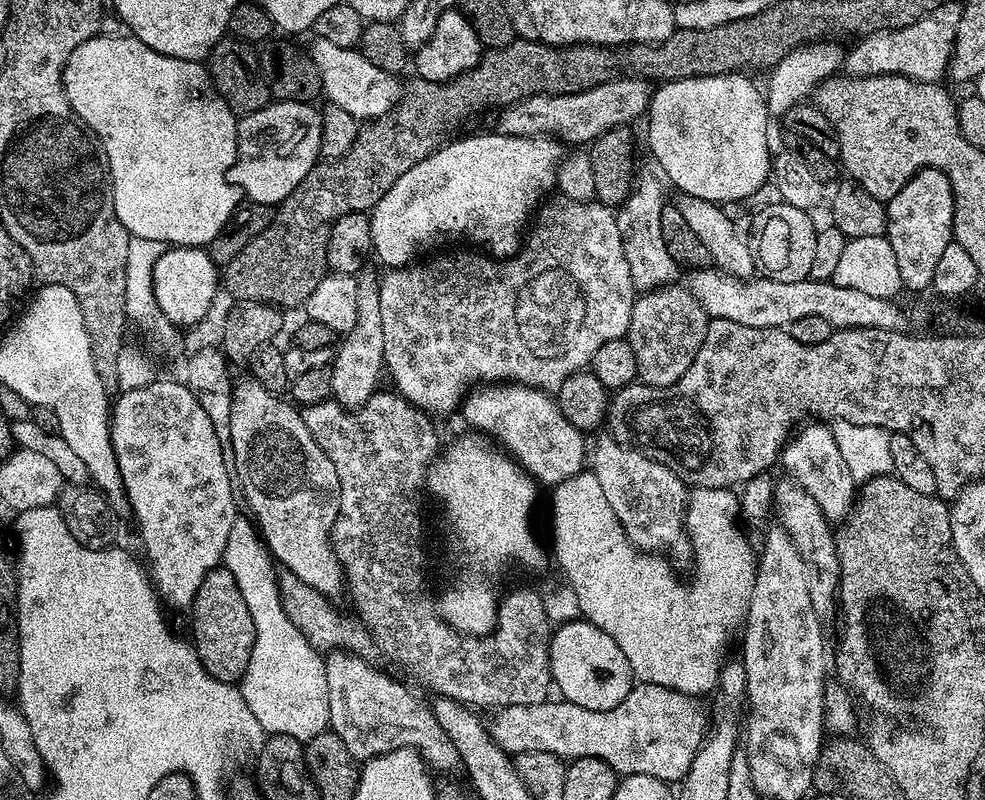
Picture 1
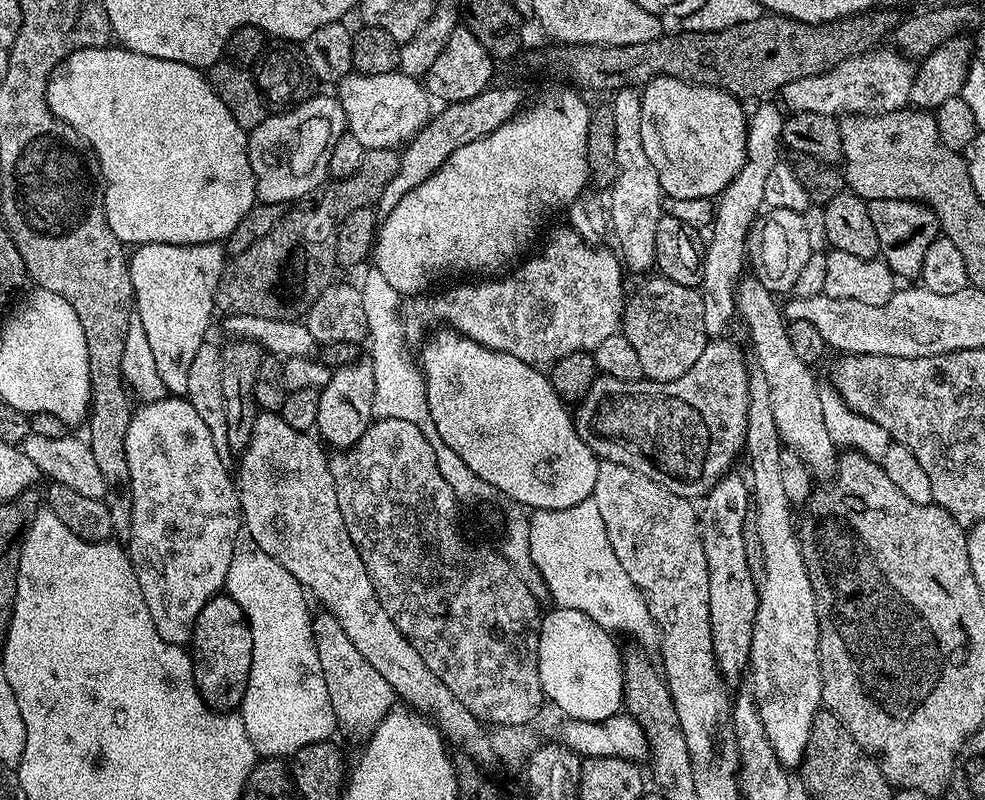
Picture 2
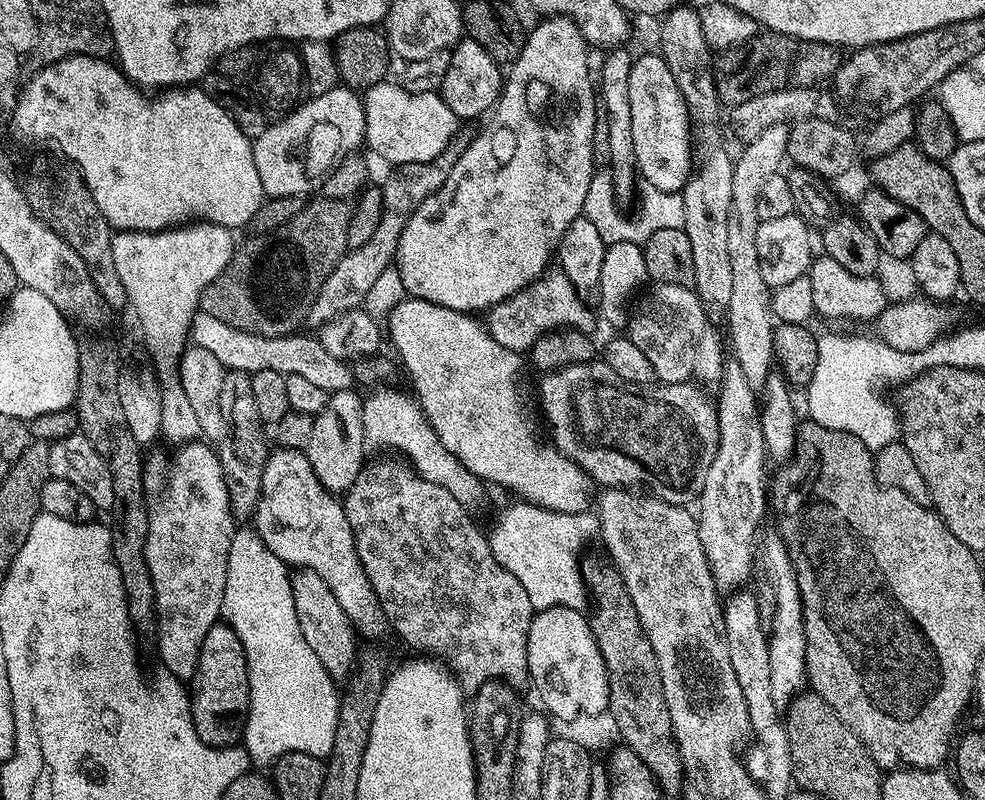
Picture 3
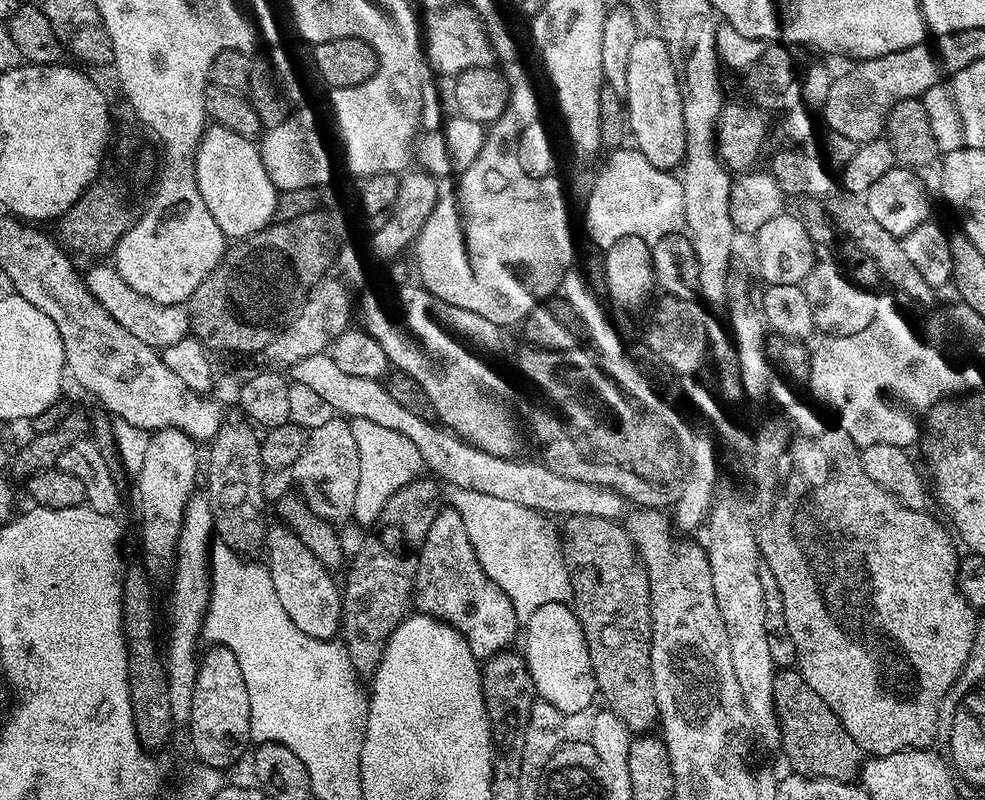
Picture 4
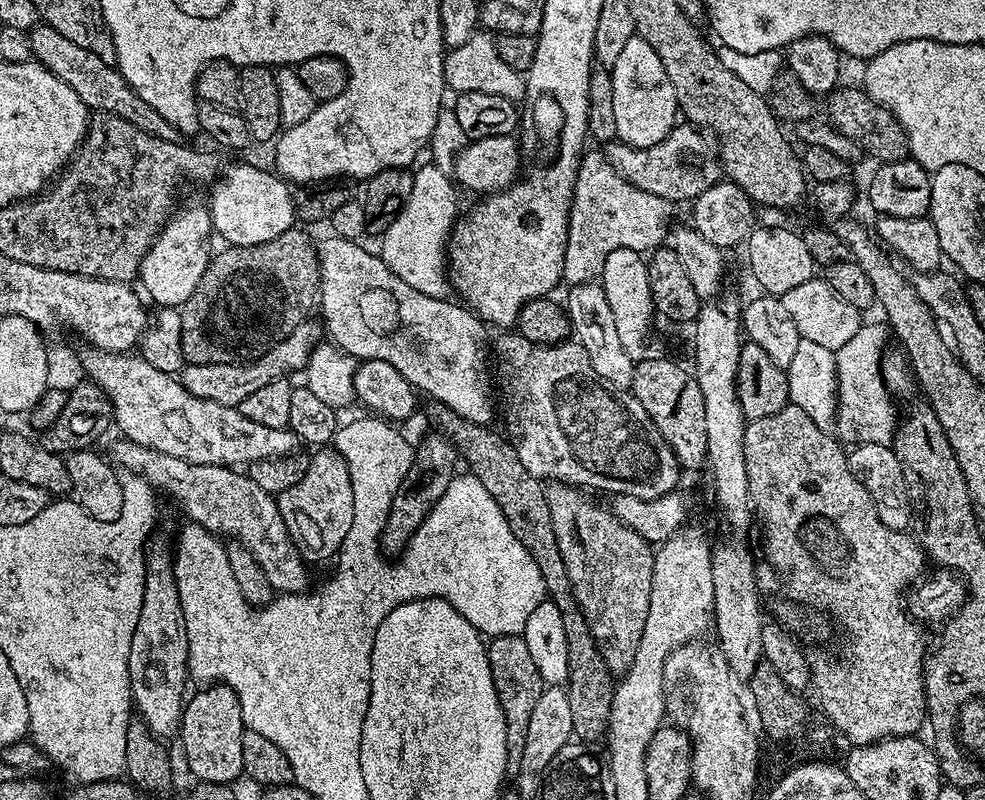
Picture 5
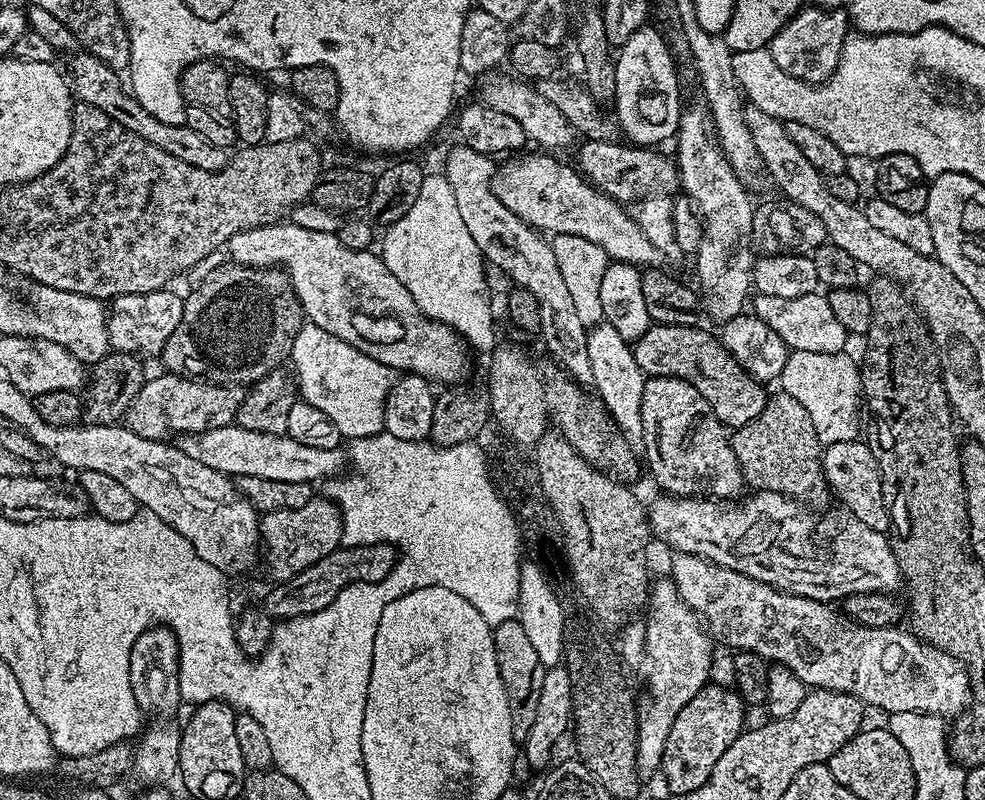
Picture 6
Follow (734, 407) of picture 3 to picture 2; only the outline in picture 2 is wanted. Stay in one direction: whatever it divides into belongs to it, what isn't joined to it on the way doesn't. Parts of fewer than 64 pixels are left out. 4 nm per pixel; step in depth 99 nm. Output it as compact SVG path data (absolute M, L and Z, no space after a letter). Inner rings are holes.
M735 474L723 476L702 498L700 537L710 574L710 630L716 667L725 681L732 682L749 669L750 642L760 594L746 563L743 526L750 516L750 484Z

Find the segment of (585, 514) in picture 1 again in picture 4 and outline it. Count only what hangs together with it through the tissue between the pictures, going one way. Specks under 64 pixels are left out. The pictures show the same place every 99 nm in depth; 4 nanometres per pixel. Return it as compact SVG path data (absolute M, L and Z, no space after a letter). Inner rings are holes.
M477 492L455 493L454 507L466 526L466 534L474 548L474 554L482 566L482 570L512 600L517 617L526 618L538 610L538 606L546 606L550 602L568 604L572 598L572 583L568 577L568 567L564 561L562 536L551 519L543 512L536 512L526 506L518 506L518 502L505 502L502 498L490 498L488 494Z

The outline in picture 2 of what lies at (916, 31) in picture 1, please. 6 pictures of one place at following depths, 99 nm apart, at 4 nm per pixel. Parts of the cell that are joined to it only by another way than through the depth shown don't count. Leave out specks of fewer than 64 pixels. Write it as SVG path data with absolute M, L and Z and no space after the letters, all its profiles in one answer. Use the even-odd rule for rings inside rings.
M880 46L873 51L861 52L858 56L846 58L846 62L838 62L838 66L822 74L790 82L778 93L779 99L784 99L783 107L789 113L809 112L834 117L839 117L841 114L879 114L897 111L898 104L895 104L890 97L883 96L880 91L883 90L884 83L889 80L890 91L908 93L916 76L916 68L908 65L911 63L903 55L895 51L892 53L884 47Z

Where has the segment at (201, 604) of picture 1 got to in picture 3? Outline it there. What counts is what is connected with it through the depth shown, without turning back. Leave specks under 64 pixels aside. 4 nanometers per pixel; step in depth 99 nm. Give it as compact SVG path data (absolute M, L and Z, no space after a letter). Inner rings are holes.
M218 622L210 626L206 638L202 638L202 650L198 654L196 673L190 681L192 720L196 724L202 742L215 748L227 749L241 739L241 725L248 715L248 663L238 634L228 623Z

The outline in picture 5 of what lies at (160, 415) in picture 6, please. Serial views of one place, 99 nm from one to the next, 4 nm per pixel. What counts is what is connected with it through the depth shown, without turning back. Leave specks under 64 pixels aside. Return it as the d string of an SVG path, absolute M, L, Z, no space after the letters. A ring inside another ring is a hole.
M315 319L303 320L290 334L276 344L269 352L263 352L256 360L250 360L247 364L190 364L185 363L178 379L191 395L200 399L209 399L210 402L221 403L222 406L237 407L254 390L261 386L267 386L269 382L283 380L289 374L307 369L310 354L316 345L321 343L322 328Z

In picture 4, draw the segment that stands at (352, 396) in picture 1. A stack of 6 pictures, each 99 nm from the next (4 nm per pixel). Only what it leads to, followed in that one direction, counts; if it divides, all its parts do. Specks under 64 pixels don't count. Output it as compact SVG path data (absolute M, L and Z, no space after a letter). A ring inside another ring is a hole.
M333 418L330 422L311 429L308 432L306 450L302 454L302 458L298 458L298 462L294 462L290 476L296 483L297 490L295 489L295 491L298 493L299 499L303 500L304 505L318 519L326 520L333 526L340 526L343 520L351 521L353 519L354 494L358 494L358 449L354 443L349 421L344 418Z

